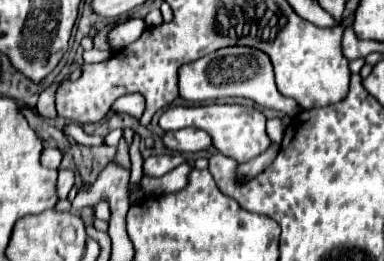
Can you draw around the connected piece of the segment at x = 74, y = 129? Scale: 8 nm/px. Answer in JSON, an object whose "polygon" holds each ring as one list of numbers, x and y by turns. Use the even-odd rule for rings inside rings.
{"polygon":[[76,123,66,125,66,127,62,129,62,133,64,133,66,137,72,137,72,139,74,139,76,143,80,143,80,145,102,145,102,143,104,143,104,139,102,139,102,137,86,135,86,133,82,131,82,127,80,127,80,125,76,125]]}

